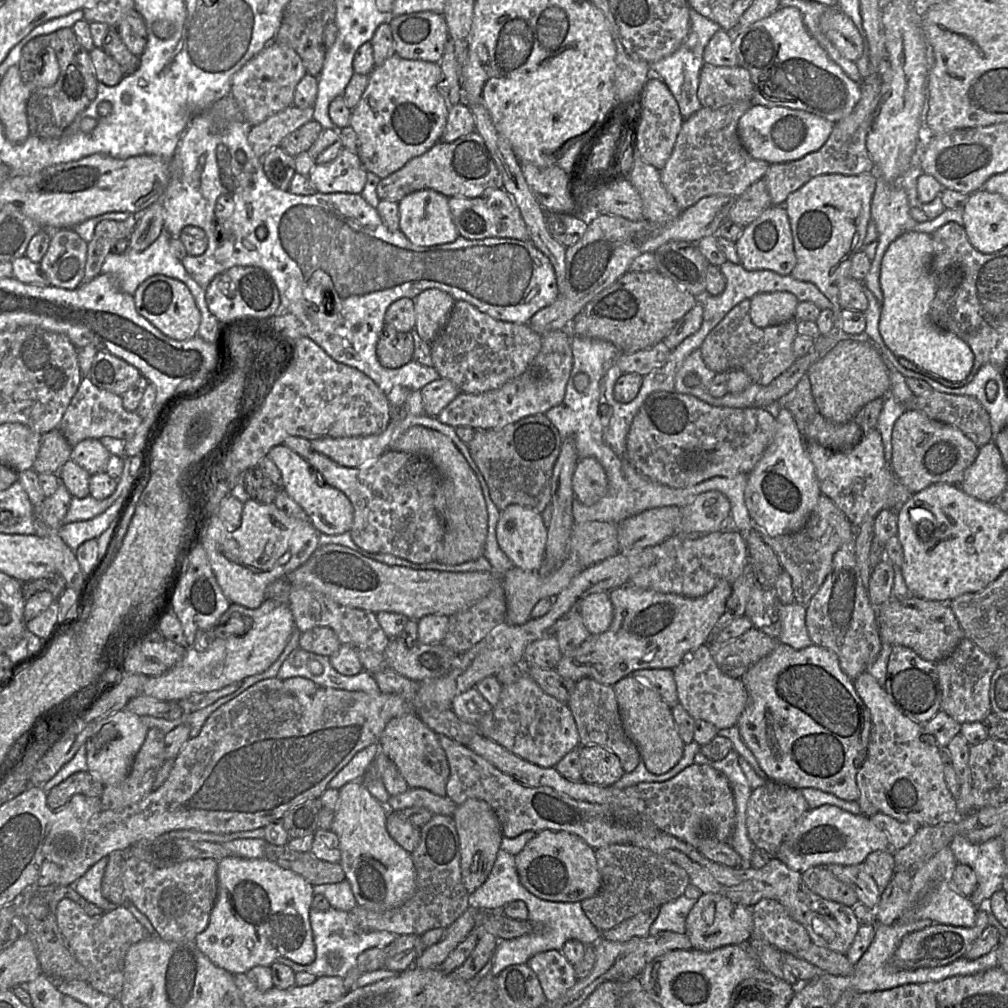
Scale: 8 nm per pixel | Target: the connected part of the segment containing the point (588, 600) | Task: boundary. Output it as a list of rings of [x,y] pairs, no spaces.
[[[592,593],[586,596],[580,604],[579,613],[590,635],[605,632],[613,621],[614,607],[608,593]]]

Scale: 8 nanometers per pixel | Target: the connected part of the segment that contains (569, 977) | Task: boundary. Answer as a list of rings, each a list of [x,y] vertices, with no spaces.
[[[550,950],[534,955],[527,965],[537,975],[547,1001],[562,996],[577,982],[574,966],[561,951]]]

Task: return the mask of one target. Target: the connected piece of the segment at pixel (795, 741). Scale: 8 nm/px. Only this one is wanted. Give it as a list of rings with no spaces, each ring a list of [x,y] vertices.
[[[779,642],[771,653],[750,667],[740,679],[748,693],[748,702],[736,726],[739,729],[742,740],[751,750],[761,769],[764,771],[766,779],[785,783],[794,788],[816,788],[831,793],[843,800],[857,801],[859,790],[856,783],[856,774],[867,755],[871,731],[871,717],[867,707],[855,690],[853,680],[842,670],[836,654],[815,644],[804,649],[796,650],[789,645]]]

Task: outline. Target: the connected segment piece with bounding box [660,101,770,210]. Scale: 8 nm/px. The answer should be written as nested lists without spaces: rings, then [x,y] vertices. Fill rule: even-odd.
[[[739,101],[716,110],[701,107],[683,121],[672,154],[660,171],[663,186],[681,210],[708,196],[739,197],[764,178],[770,164],[753,158],[737,133],[739,119],[752,106],[750,101]]]

